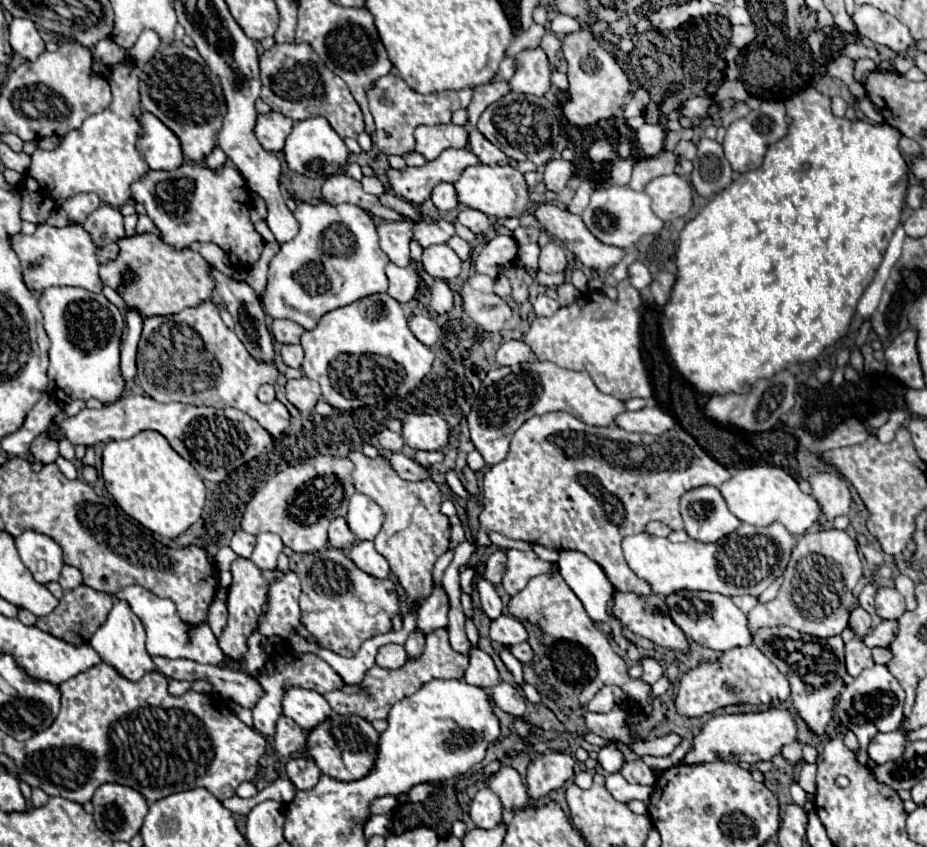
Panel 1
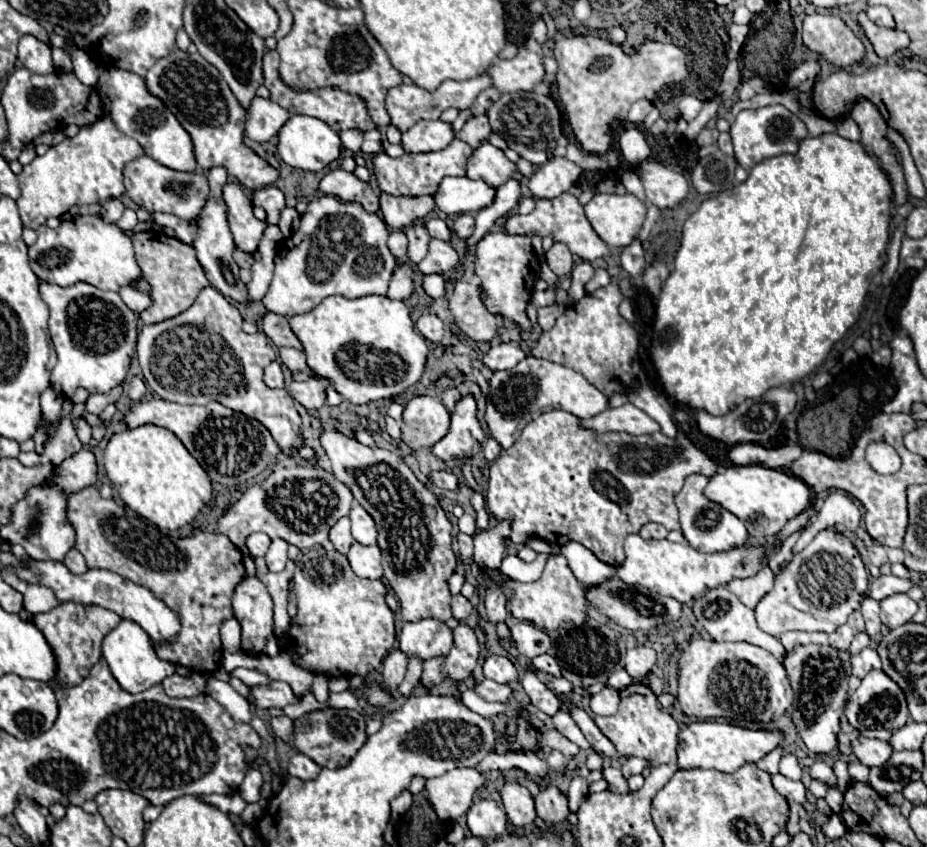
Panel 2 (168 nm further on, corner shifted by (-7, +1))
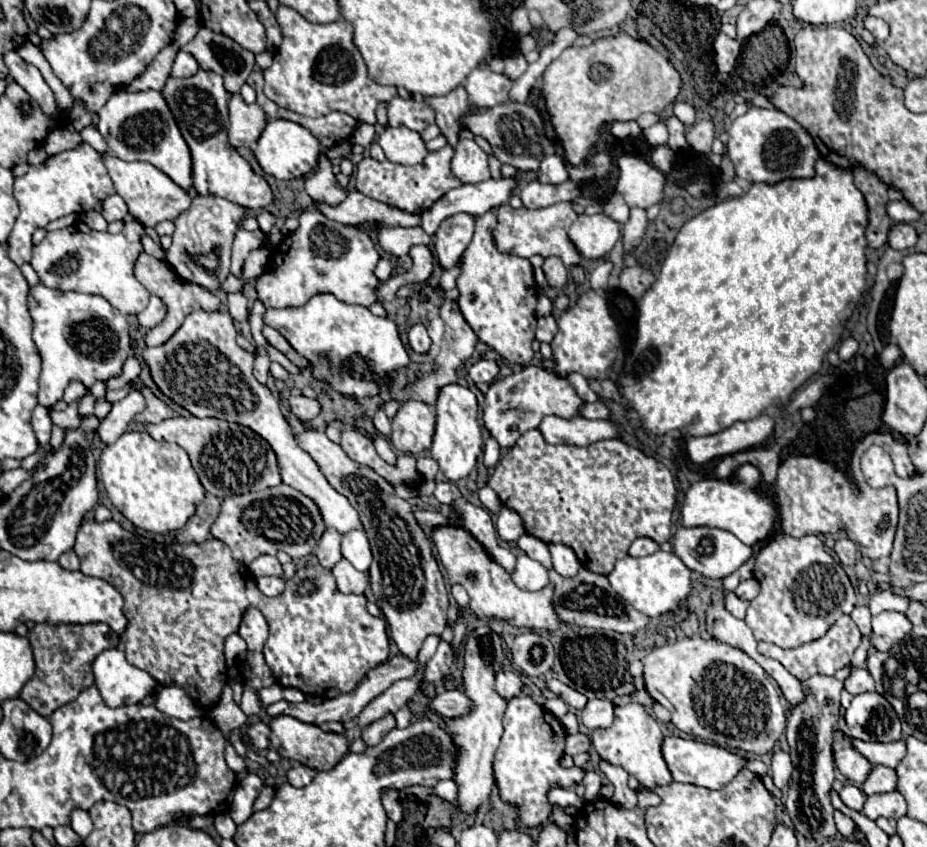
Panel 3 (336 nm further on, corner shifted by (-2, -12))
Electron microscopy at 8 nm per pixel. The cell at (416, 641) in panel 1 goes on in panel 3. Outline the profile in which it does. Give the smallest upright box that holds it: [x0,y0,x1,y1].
[363,713,397,745]

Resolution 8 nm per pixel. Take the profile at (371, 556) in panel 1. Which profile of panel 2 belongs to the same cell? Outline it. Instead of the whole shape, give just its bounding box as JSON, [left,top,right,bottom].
[346,544,382,578]

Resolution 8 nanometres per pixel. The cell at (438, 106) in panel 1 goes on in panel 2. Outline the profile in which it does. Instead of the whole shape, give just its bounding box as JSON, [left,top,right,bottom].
[386,76,492,132]

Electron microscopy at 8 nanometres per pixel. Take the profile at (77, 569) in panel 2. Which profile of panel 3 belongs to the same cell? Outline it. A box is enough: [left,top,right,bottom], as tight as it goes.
[59,551,79,571]

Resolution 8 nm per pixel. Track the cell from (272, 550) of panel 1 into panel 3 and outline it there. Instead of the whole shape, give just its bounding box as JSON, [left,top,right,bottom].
[257,577,285,597]

